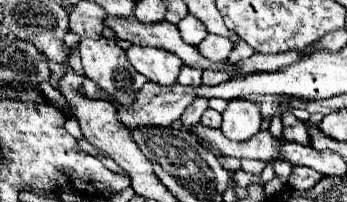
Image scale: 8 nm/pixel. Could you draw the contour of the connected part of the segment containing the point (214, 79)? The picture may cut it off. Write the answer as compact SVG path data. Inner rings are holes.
M203 71L203 83L205 85L217 85L231 79L231 73L223 73L223 71Z

